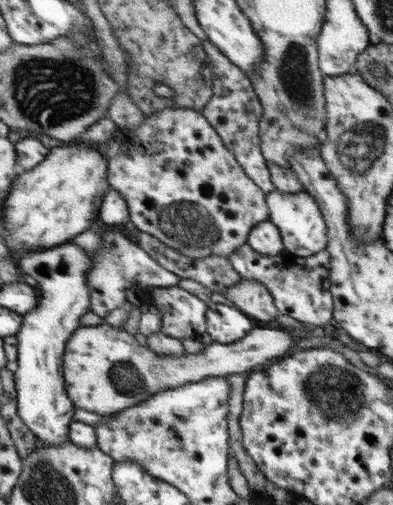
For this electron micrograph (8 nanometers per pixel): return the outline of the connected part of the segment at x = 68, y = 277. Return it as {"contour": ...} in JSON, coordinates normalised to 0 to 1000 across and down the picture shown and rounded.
{"contour":[[[186,477],[155,493],[74,497],[51,515],[61,539],[94,554],[104,602],[61,624],[64,642],[48,657],[48,715],[41,727],[48,814],[66,842],[89,855],[107,881],[186,875],[183,840],[193,834],[193,798],[176,782],[165,754],[165,703],[173,679],[206,650],[206,632],[232,616],[237,588],[224,552],[237,533],[237,503]]]}

